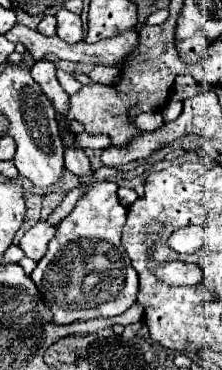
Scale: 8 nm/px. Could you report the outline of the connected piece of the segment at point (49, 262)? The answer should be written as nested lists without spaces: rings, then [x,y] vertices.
[[[46,59],[34,63],[32,77],[42,87],[44,95],[50,99],[56,111],[56,121],[64,143],[65,168],[80,177],[86,191],[78,199],[72,213],[56,225],[56,233],[48,245],[48,251],[38,261],[30,277],[36,283],[44,303],[52,309],[54,323],[58,325],[66,325],[72,321],[88,321],[96,317],[122,315],[136,303],[138,273],[130,265],[130,257],[126,255],[120,241],[120,231],[126,223],[126,207],[122,207],[116,197],[118,185],[112,181],[96,181],[92,177],[93,171],[88,157],[82,149],[74,147],[76,135],[68,129],[66,117],[70,95],[60,87],[54,63]]]

